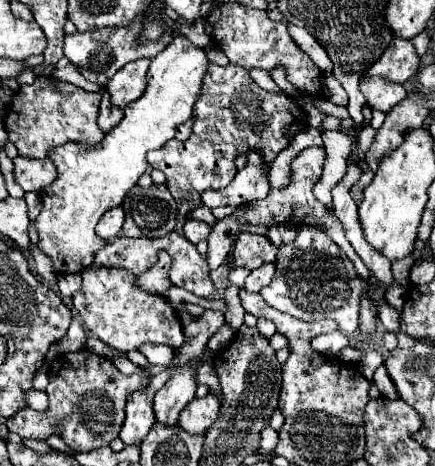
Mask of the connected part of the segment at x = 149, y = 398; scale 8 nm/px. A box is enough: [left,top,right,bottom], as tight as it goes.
[119,371,173,445]

